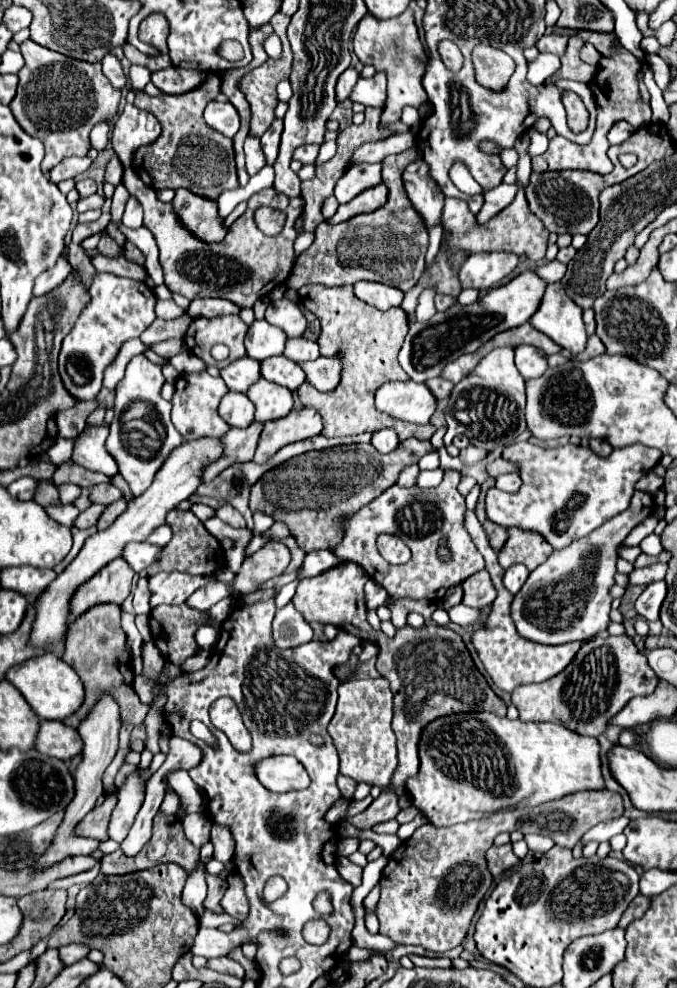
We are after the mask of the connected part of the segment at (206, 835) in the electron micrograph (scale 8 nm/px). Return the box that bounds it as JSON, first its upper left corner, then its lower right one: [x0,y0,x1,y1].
[182,813,210,847]

